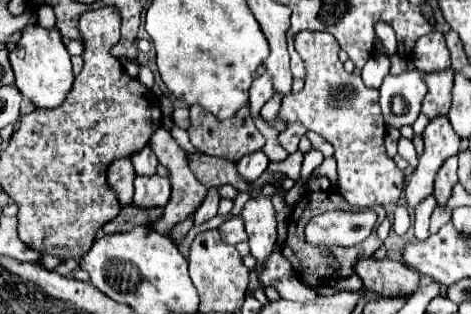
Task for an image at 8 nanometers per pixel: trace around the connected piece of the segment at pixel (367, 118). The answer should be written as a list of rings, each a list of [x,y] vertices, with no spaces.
[[[326,32],[294,34],[294,48],[306,66],[306,84],[302,92],[288,94],[282,100],[286,122],[300,122],[308,130],[330,140],[338,160],[338,190],[350,206],[370,208],[376,204],[398,202],[404,190],[404,172],[388,158],[384,148],[386,124],[378,106],[378,90],[366,88],[360,72],[346,72],[338,58],[340,46]]]

